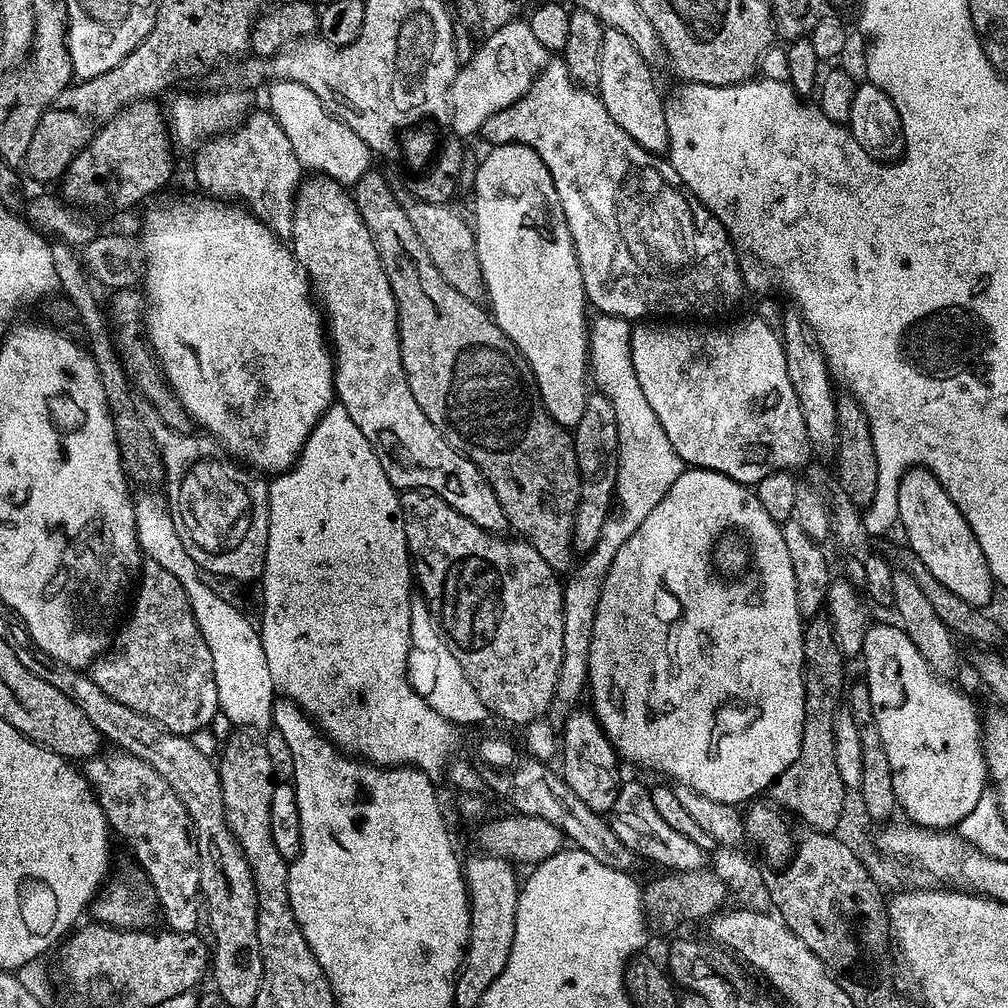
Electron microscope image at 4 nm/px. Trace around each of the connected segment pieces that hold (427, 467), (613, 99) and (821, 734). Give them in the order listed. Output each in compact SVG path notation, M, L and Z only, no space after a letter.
M312 174L301 179L294 201L290 247L292 255L308 276L308 284L315 299L326 313L326 335L334 357L335 399L346 406L346 414L354 418L354 426L358 426L358 430L362 430L370 442L382 462L382 470L386 470L386 478L390 478L397 490L434 492L451 508L458 510L458 514L482 530L493 534L503 533L508 528L508 519L494 490L488 485L487 478L475 462L449 446L430 418L422 414L418 402L414 402L414 394L410 394L408 376L404 373L400 357L398 306L394 302L394 290L390 290L382 258L378 258L378 246L374 246L370 230L366 230L366 222L362 222L362 214L358 214L355 195L329 176Z
M605 28L602 38L602 70L598 95L600 101L610 110L610 118L638 142L647 152L657 154L667 153L668 131L666 130L666 114L664 100L652 81L653 69L644 61L642 54L638 54L638 46L622 34L622 30Z
M827 615L813 616L804 626L804 697L806 715L802 726L800 756L781 776L772 783L771 803L791 814L799 823L806 824L815 832L832 834L841 817L844 793L842 779L834 762L834 736L836 713L842 708L846 696L844 684L846 657L835 641L835 630Z

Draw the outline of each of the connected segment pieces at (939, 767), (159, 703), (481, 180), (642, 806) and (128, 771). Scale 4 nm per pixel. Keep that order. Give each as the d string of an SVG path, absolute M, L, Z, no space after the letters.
M892 624L867 625L862 661L874 722L884 743L886 758L890 758L896 803L899 811L904 811L908 815L905 817L918 827L952 830L960 825L966 814L970 814L970 810L974 810L990 780L984 761L982 712L976 709L975 702L962 689L937 676L926 658L918 654L918 646L910 642L904 629Z
M145 559L141 563L138 574L140 586L133 595L132 602L140 604L140 612L144 612L144 640L140 640L140 648L136 648L136 656L132 660L124 660L117 652L116 658L110 658L104 664L104 654L96 658L100 668L90 668L90 672L100 672L98 688L114 701L137 710L143 716L158 722L171 733L189 736L198 729L205 729L219 713L219 698L216 688L212 655L195 622L193 612L180 582L167 572L158 562Z
M498 144L487 149L484 161L476 168L476 220L474 219L474 231L476 234L476 249L478 250L478 262L484 279L487 307L496 324L506 334L506 338L526 358L530 370L536 379L536 385L540 387L540 400L544 409L550 413L556 423L569 430L575 429L576 423L582 418L582 410L586 410L586 402L590 395L590 361L588 359L588 330L590 316L584 313L586 309L586 297L584 295L584 283L582 282L582 270L578 266L578 258L574 250L572 235L568 229L568 223L562 210L562 202L558 198L558 190L550 178L550 170L546 170L546 162L538 158L538 154L530 146L525 144Z
M621 783L616 793L616 801L610 813L610 823L614 834L627 848L636 853L637 857L653 860L661 864L664 870L672 872L699 872L705 867L706 854L690 838L678 834L669 824L662 822L658 810L654 810L652 793L640 784Z
M101 751L83 761L84 778L102 806L109 829L128 843L129 850L136 855L133 856L135 863L139 864L154 886L163 923L168 923L167 927L173 932L187 933L197 927L196 904L198 908L201 893L200 863L186 806L178 802L178 794L170 790L166 778L162 778L158 770L128 752L108 751L112 752Z

